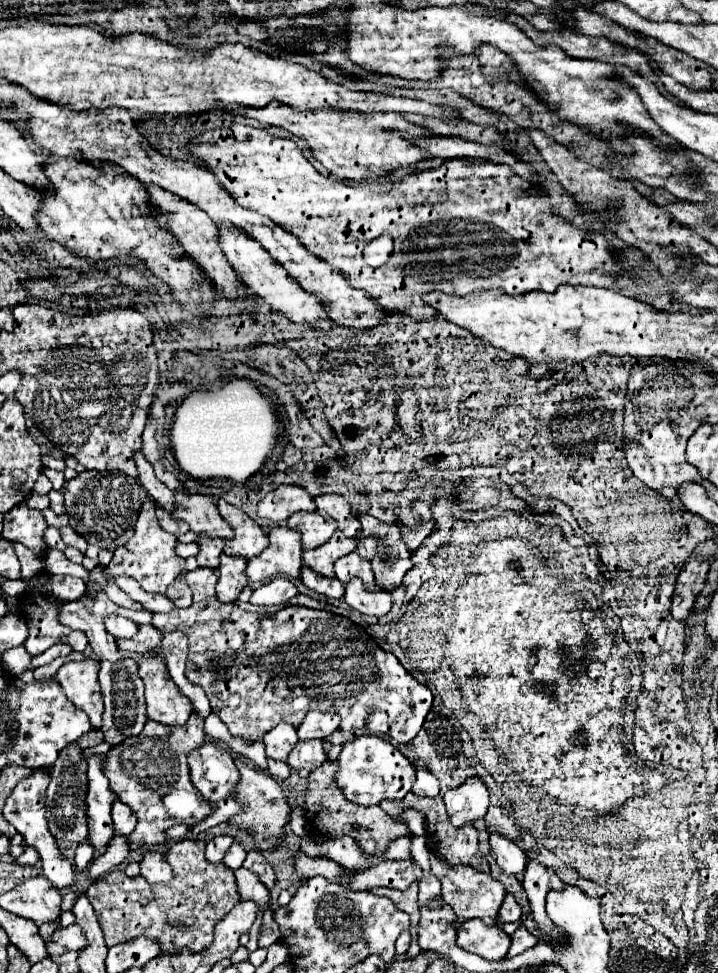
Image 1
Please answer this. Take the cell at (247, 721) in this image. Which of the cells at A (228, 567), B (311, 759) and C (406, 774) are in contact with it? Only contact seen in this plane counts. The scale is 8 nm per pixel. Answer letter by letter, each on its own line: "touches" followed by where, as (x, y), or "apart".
A: touches (215, 590)
B: apart
C: touches (372, 734)

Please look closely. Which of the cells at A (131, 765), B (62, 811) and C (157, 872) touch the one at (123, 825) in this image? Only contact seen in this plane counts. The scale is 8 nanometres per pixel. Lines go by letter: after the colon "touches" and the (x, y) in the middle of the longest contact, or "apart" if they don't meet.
A: touches (132, 813)
B: apart
C: apart

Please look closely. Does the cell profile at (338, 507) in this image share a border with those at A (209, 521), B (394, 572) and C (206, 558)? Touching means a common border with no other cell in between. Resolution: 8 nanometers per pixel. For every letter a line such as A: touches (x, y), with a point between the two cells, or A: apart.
A: apart
B: touches (360, 525)
C: apart

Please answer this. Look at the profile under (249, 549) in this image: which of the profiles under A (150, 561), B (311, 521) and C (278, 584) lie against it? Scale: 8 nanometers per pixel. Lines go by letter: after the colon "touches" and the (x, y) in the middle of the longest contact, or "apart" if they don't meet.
A: apart
B: apart
C: apart

